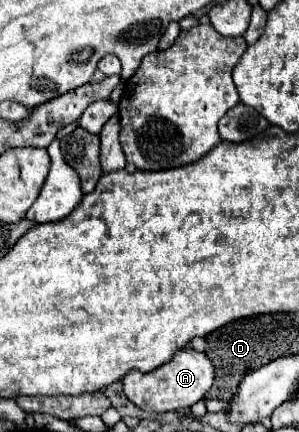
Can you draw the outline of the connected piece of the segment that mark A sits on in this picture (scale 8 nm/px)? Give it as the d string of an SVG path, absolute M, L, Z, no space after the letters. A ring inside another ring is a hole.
M182 348L174 354L174 358L152 372L132 370L122 378L124 394L130 402L146 412L180 412L204 400L204 394L210 390L214 382L214 366L206 354L194 352L190 348Z

